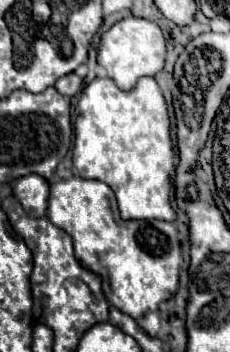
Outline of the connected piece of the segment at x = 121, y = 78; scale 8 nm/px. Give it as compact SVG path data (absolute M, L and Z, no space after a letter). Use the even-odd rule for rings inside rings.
M125 18L113 24L101 36L101 48L97 62L107 70L107 76L115 80L121 90L133 90L137 80L143 76L155 76L163 70L167 56L167 42L161 28L155 22L143 18Z

